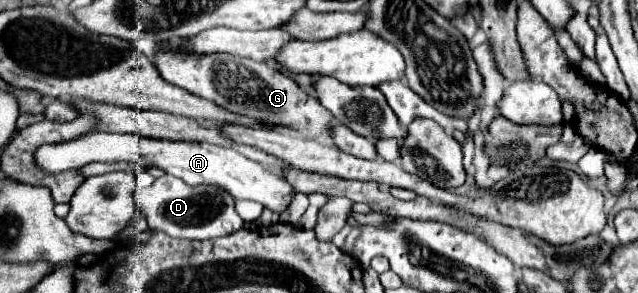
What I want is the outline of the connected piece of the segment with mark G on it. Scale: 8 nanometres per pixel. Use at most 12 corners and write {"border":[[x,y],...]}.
{"border":[[156,51],[168,83],[228,111],[330,135],[330,111],[270,63]]}

